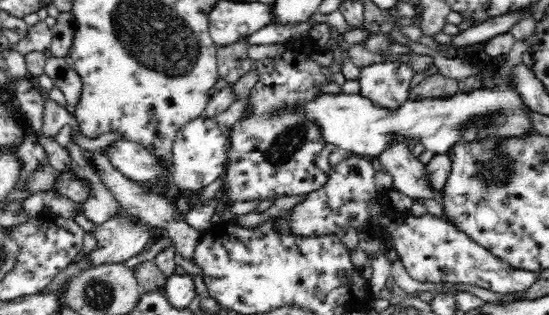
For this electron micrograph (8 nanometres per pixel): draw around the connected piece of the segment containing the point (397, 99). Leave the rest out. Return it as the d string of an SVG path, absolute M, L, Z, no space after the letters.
M405 62L369 65L360 70L359 94L376 107L394 113L408 99L413 74Z

